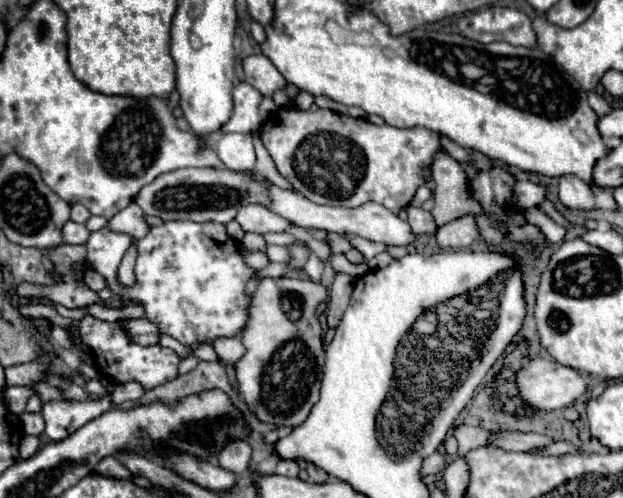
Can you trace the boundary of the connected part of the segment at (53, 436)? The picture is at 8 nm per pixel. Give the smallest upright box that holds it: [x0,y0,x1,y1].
[42,398,112,440]

